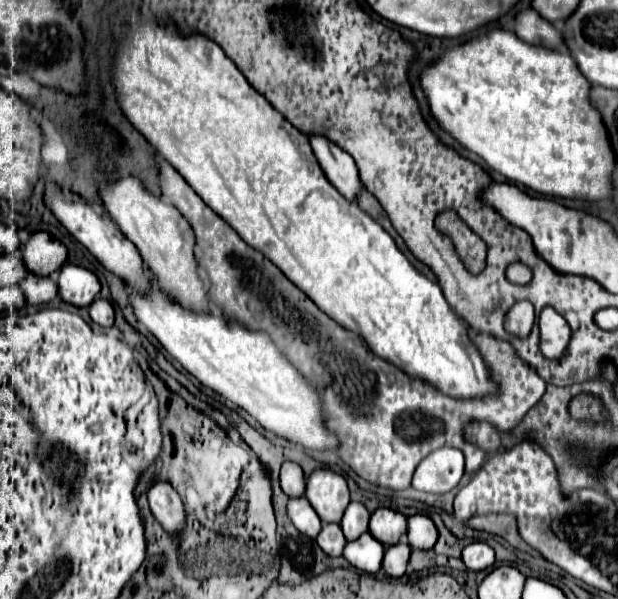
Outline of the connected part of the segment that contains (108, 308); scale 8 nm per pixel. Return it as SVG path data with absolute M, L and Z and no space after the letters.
M99 297L89 305L89 315L101 327L111 327L113 319L115 319L113 305L107 299L99 299Z

